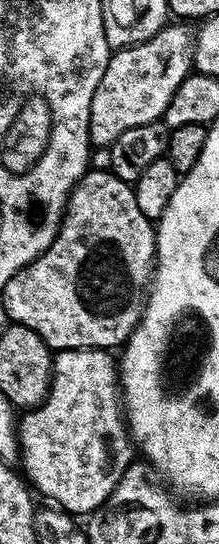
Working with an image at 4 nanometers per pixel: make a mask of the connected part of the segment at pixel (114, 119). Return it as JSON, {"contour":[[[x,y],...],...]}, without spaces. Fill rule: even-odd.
{"contour":[[[169,22],[154,37],[147,38],[138,45],[131,45],[129,48],[116,49],[110,55],[107,70],[103,70],[103,78],[99,86],[95,86],[95,94],[91,98],[89,142],[94,149],[108,148],[115,142],[115,138],[119,138],[119,134],[132,130],[134,126],[143,126],[147,122],[155,122],[164,117],[175,90],[179,90],[181,83],[194,71],[191,51],[194,39],[194,29],[188,23]]]}

